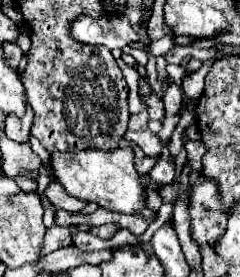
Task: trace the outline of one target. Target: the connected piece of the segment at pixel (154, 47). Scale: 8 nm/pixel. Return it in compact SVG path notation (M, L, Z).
M164 36L152 42L149 53L154 57L164 56L174 46L174 42L171 39L169 36Z

